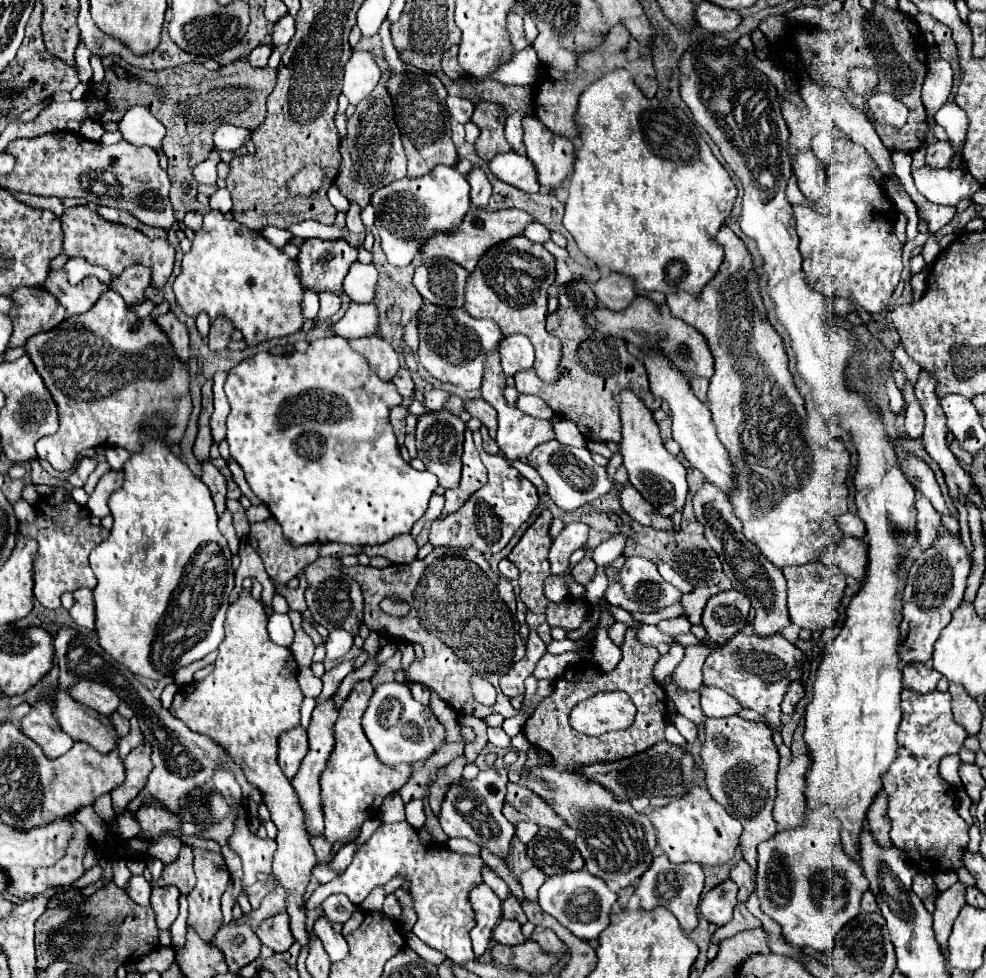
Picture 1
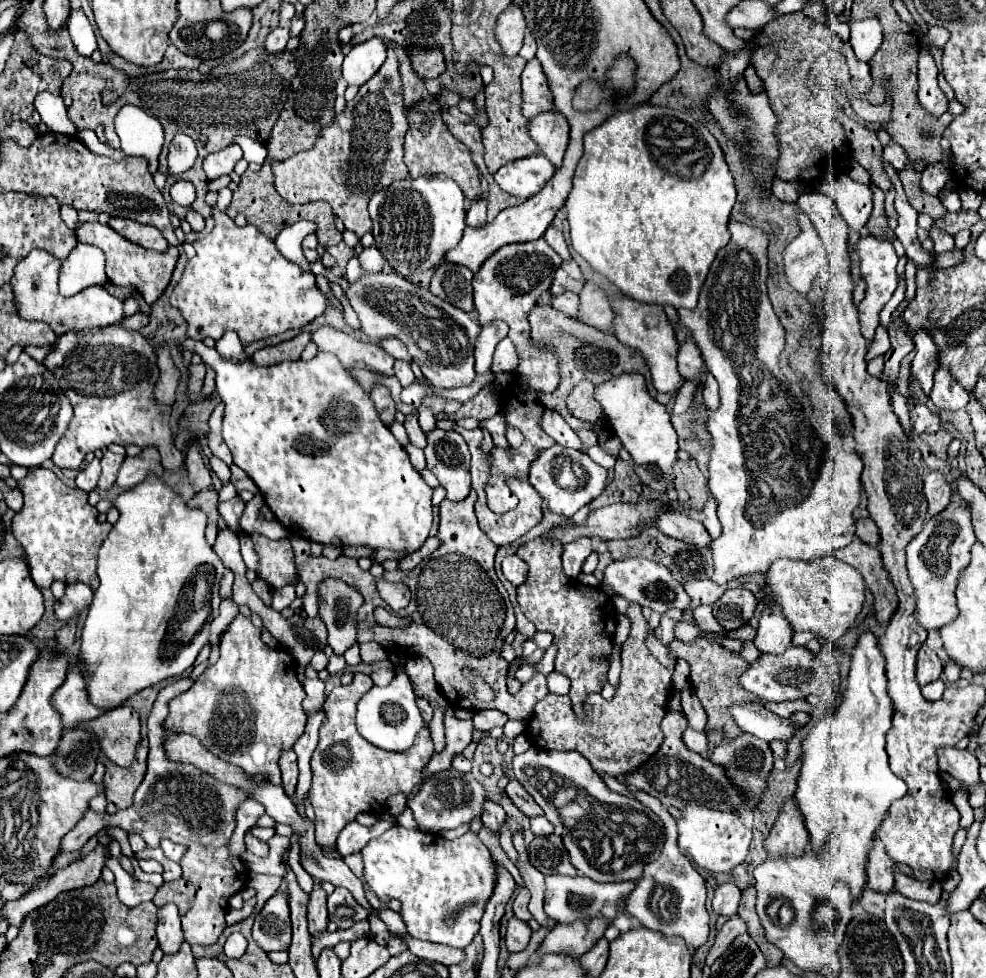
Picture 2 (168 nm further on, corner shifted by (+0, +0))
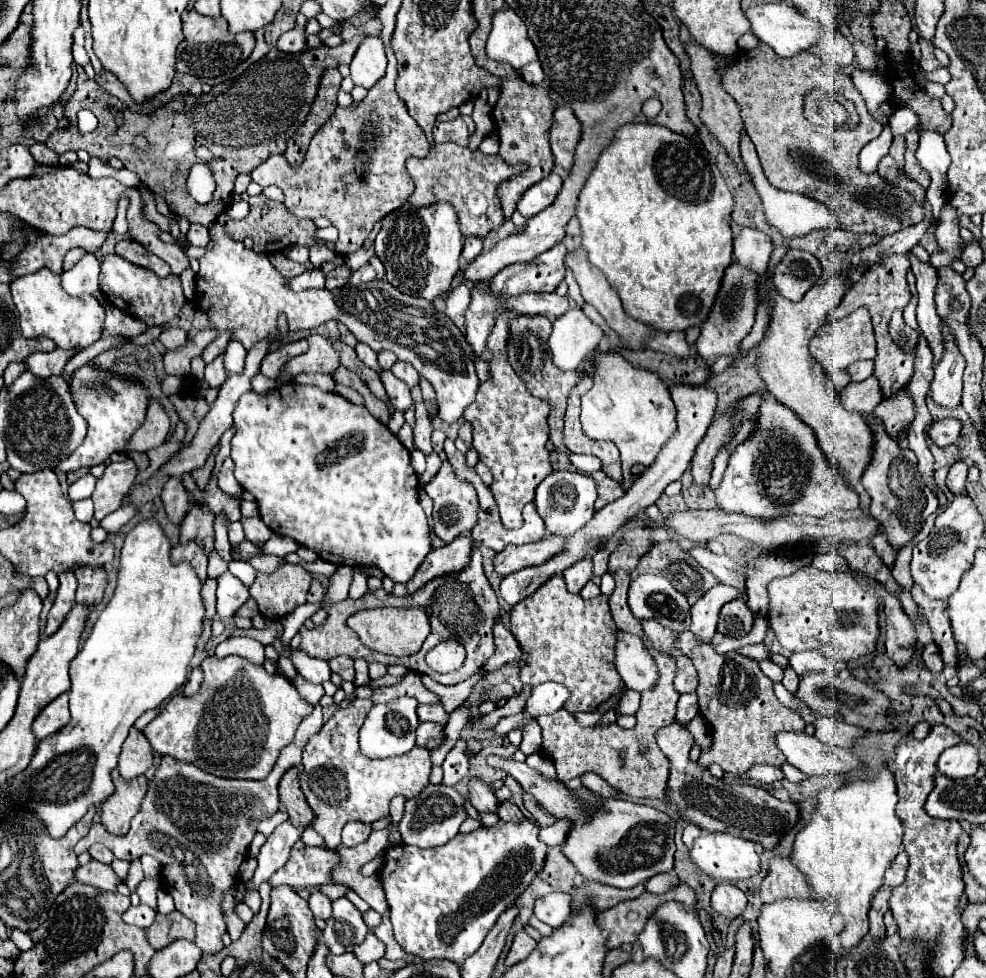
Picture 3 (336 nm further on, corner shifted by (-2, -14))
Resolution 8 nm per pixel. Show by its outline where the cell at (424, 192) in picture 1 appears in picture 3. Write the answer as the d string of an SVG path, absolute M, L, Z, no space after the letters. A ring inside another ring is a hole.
M408 202L382 218L382 228L376 236L376 256L386 268L388 282L404 294L418 294L432 302L442 296L460 268L460 252L464 236L454 206L450 202L436 202L414 208Z

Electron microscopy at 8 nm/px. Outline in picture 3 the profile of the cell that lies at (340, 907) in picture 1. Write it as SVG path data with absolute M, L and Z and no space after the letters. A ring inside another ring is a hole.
M338 898L336 902L332 902L332 908L334 912L330 920L326 920L322 938L332 954L344 954L364 942L368 926L362 920L362 914L348 898Z

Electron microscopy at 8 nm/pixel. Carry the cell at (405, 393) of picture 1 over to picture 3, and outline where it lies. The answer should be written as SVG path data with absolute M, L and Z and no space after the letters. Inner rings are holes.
M396 362L396 364L392 366L392 372L396 374L396 378L400 378L402 382L406 382L408 388L414 388L414 386L418 384L418 380L420 380L418 372L416 372L414 366L410 366L408 362Z

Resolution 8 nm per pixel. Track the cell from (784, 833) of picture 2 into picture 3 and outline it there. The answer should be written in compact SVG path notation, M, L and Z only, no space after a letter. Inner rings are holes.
M772 858L768 864L768 874L760 884L760 896L764 904L790 896L808 898L810 886L792 858Z

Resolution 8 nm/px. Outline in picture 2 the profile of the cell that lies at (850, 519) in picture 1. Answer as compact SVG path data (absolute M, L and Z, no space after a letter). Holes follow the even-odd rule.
M872 518L856 520L856 536L870 546L878 546L878 542L880 542L880 532L878 532L876 522Z

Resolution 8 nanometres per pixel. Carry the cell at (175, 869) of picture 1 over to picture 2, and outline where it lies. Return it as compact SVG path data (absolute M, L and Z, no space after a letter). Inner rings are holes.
M184 878L180 880L174 880L174 882L166 882L154 896L154 904L158 908L162 908L164 904L170 904L174 902L180 910L180 916L184 916L188 912L188 908L192 906L192 900L194 900L194 886L190 882L186 882Z

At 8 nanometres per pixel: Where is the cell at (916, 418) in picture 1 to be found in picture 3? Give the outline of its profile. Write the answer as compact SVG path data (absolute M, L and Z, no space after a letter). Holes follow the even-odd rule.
M946 418L946 420L936 420L932 422L928 436L936 446L948 446L954 444L958 434L960 434L960 422L956 418Z

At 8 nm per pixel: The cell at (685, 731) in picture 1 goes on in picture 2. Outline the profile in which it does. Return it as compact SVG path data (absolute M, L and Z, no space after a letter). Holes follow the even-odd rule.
M688 728L688 730L684 732L684 744L686 744L690 750L698 752L700 756L706 756L706 752L708 752L708 742L706 742L704 732L694 732L694 730Z

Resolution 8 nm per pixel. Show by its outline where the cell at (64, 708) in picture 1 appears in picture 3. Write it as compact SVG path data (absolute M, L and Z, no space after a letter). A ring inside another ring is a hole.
M132 728L124 742L120 760L118 760L120 776L130 780L130 778L136 778L138 774L144 774L148 770L148 766L152 764L152 758L154 758L154 750L152 750L150 742L146 740L146 736L142 732Z

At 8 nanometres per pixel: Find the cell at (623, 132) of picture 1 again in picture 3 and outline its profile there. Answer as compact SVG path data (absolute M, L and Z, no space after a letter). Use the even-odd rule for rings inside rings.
M626 124L614 134L612 142L598 156L596 168L592 170L590 178L586 180L586 186L582 188L582 192L578 196L576 216L580 220L582 248L588 254L588 262L592 266L596 266L606 276L608 284L618 292L626 314L632 316L634 320L646 322L646 324L662 330L662 332L672 332L672 330L686 330L690 326L702 326L702 320L706 320L706 314L710 312L710 306L714 304L714 298L718 292L718 282L722 280L726 266L732 262L732 228L730 228L732 208L734 208L734 200L732 200L732 194L726 186L722 172L718 170L716 162L712 166L712 156L696 138L676 134L664 126L654 126L654 124Z

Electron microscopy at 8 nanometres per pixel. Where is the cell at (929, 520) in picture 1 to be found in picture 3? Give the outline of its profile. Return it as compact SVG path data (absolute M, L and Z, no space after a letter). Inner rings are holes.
M960 460L956 464L950 466L950 472L946 476L946 488L952 492L952 494L964 494L966 488L966 474L968 474L968 462Z

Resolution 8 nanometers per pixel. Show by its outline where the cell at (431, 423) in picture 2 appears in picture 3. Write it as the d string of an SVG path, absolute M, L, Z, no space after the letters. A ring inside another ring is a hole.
M432 452L432 454L426 458L426 462L428 462L426 472L424 472L424 474L422 474L422 478L420 478L420 482L424 482L424 484L428 484L428 482L434 478L434 474L438 472L438 468L440 468L442 460L440 460L440 456L438 456L436 452Z

